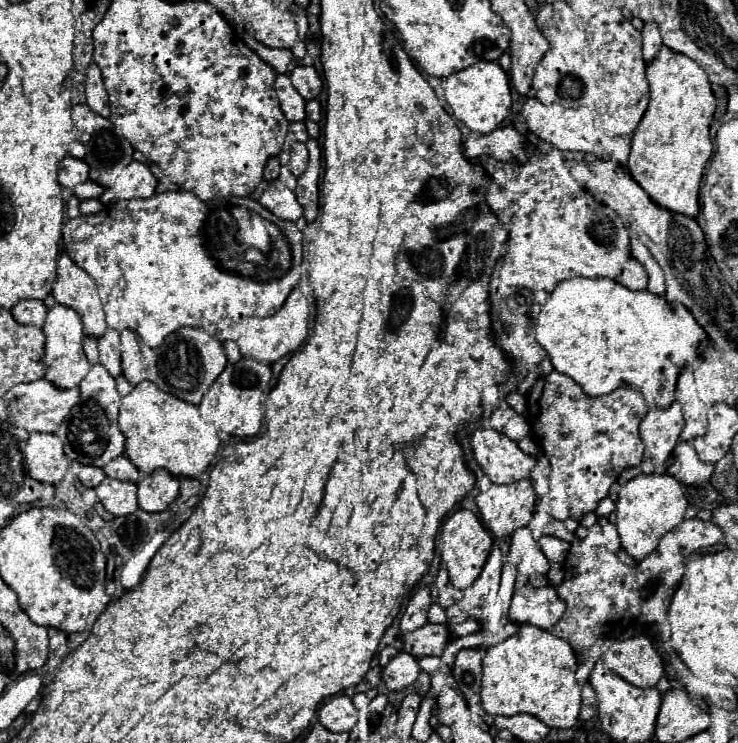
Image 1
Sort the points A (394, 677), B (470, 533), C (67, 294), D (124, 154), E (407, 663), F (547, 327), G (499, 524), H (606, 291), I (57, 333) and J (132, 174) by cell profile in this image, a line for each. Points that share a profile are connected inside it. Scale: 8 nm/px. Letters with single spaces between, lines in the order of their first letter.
A E
B
C
D
F H
G
I
J

